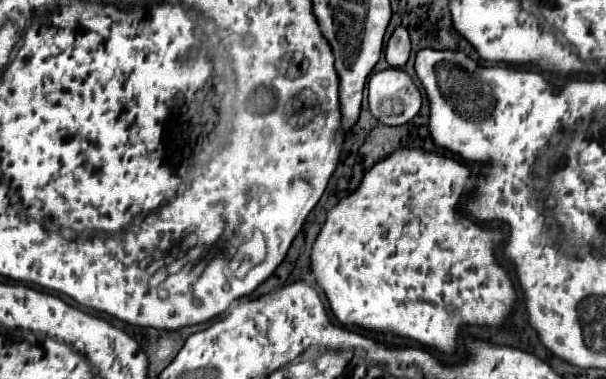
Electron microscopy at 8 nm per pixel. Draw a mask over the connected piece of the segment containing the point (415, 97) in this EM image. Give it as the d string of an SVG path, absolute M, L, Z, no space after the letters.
M397 67L377 71L369 79L369 109L385 125L405 125L421 109L421 93L413 79Z

